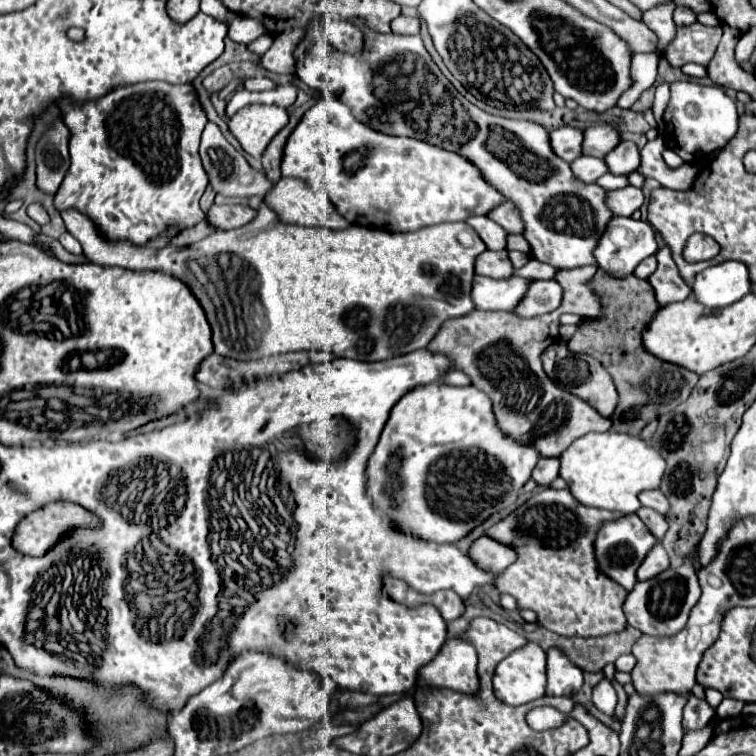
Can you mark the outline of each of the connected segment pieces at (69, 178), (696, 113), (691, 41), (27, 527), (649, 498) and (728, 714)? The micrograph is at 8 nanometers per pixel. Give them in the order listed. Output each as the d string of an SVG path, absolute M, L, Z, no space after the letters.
M137 82L117 86L105 96L83 104L61 98L57 106L71 132L71 166L53 200L59 212L75 208L95 224L103 238L111 242L129 240L133 244L157 238L169 226L179 226L183 230L201 222L203 210L199 208L199 198L207 188L207 174L199 158L199 138L207 124L207 116L193 84Z
M673 82L671 84L671 100L663 120L669 128L665 128L665 144L669 150L679 154L685 162L693 164L699 158L709 156L711 152L723 148L738 130L739 114L735 102L719 88L719 86L701 86L695 82Z
M699 22L691 26L677 26L677 34L673 42L665 48L663 56L673 68L681 68L687 62L707 66L717 50L721 34L723 34L721 26L711 28Z
M51 502L41 506L41 510L35 510L33 514L27 514L19 524L17 530L13 534L13 548L19 554L29 554L33 558L39 558L41 554L47 554L47 550L51 550L61 538L65 538L69 532L79 530L79 528L97 528L101 524L99 518L95 518L95 514L91 510L85 510L73 502Z
M645 490L639 494L639 500L643 506L649 506L661 514L669 512L669 500L665 498L665 494L661 490Z
M723 698L723 702L717 706L717 716L723 720L723 718L733 718L733 716L739 716L741 710L743 710L745 702L737 702L737 700L729 700L729 698Z

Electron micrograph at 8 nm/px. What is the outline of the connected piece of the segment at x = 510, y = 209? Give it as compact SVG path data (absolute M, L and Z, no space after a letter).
M505 202L505 204L497 206L487 216L493 218L495 222L499 222L509 234L523 234L521 214L519 214L519 210L517 210L517 206L513 202Z

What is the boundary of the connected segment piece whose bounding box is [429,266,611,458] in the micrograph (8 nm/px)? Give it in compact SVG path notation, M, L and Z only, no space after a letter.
M583 266L557 272L555 280L563 286L565 296L555 312L537 318L519 318L513 312L473 310L461 318L447 320L429 342L429 350L445 352L453 364L471 378L473 386L489 394L499 428L521 444L535 446L545 458L559 456L571 442L587 432L607 432L611 428L611 418L601 416L585 400L557 388L545 374L541 362L543 350L559 338L561 314L571 312L583 318L599 318L603 314L603 304L589 286L595 270L595 266Z

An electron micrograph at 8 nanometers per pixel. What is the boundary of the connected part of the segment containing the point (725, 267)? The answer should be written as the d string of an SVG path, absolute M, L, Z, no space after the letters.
M727 260L697 274L691 288L695 298L709 308L729 306L751 292L749 270L743 262Z

